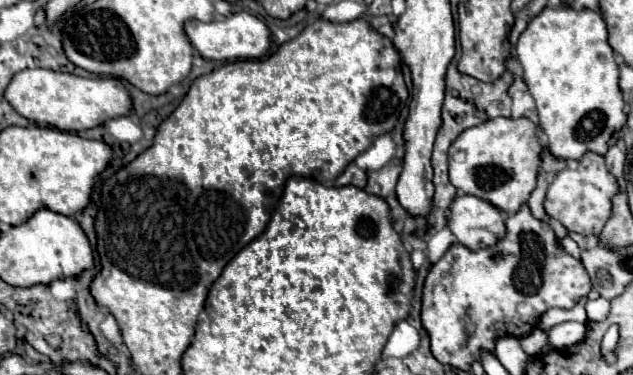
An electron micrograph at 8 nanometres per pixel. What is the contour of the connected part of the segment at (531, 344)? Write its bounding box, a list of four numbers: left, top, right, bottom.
[518,329,548,357]

